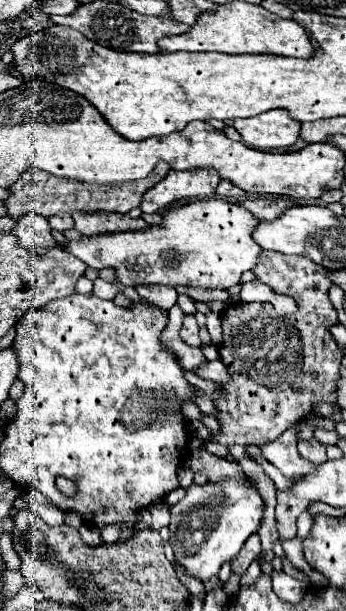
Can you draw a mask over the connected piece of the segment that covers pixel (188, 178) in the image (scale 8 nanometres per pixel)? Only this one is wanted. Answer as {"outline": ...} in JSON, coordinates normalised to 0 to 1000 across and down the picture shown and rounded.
{"outline":[[[491,278],[491,285],[451,304],[422,311],[405,331],[410,347],[462,347],[486,334],[520,324],[595,324],[618,321],[636,301],[636,285],[624,278]]]}

